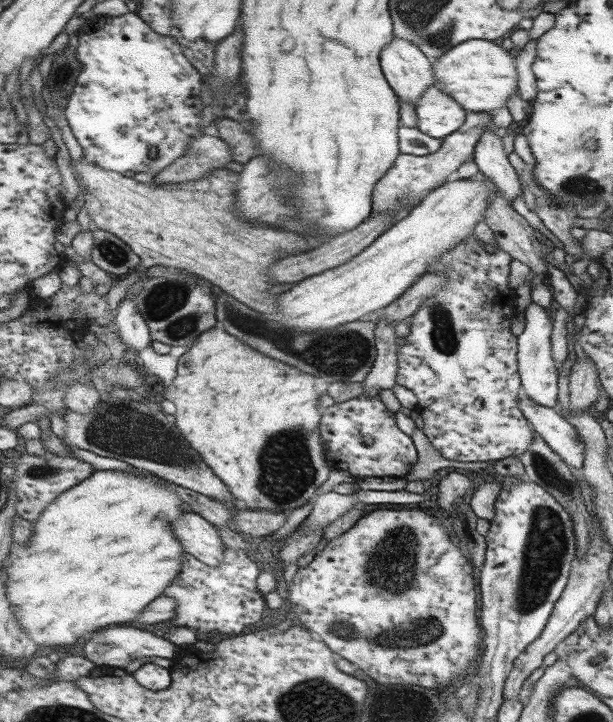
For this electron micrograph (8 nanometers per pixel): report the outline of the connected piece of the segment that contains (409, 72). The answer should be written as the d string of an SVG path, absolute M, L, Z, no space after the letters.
M397 36L386 46L386 52L382 52L381 68L386 68L386 80L390 80L389 84L394 84L394 92L398 93L402 101L415 106L417 99L422 98L426 90L436 84L436 74L432 67L433 60L421 51L420 46Z

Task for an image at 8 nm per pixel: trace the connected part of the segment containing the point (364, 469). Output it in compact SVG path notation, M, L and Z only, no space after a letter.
M358 396L324 409L322 434L332 468L347 470L357 478L403 479L416 464L415 443L396 426L396 413L390 412L379 397Z

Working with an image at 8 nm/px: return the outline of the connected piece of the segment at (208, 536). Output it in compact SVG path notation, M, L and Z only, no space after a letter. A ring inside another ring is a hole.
M190 512L174 520L172 526L187 553L206 561L206 564L222 565L227 547L217 525L200 514Z

